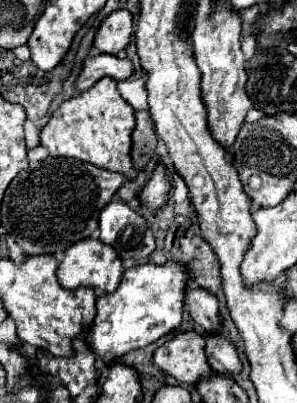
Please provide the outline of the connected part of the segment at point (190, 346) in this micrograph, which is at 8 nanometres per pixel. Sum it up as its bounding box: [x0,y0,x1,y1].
[154,331,212,385]

